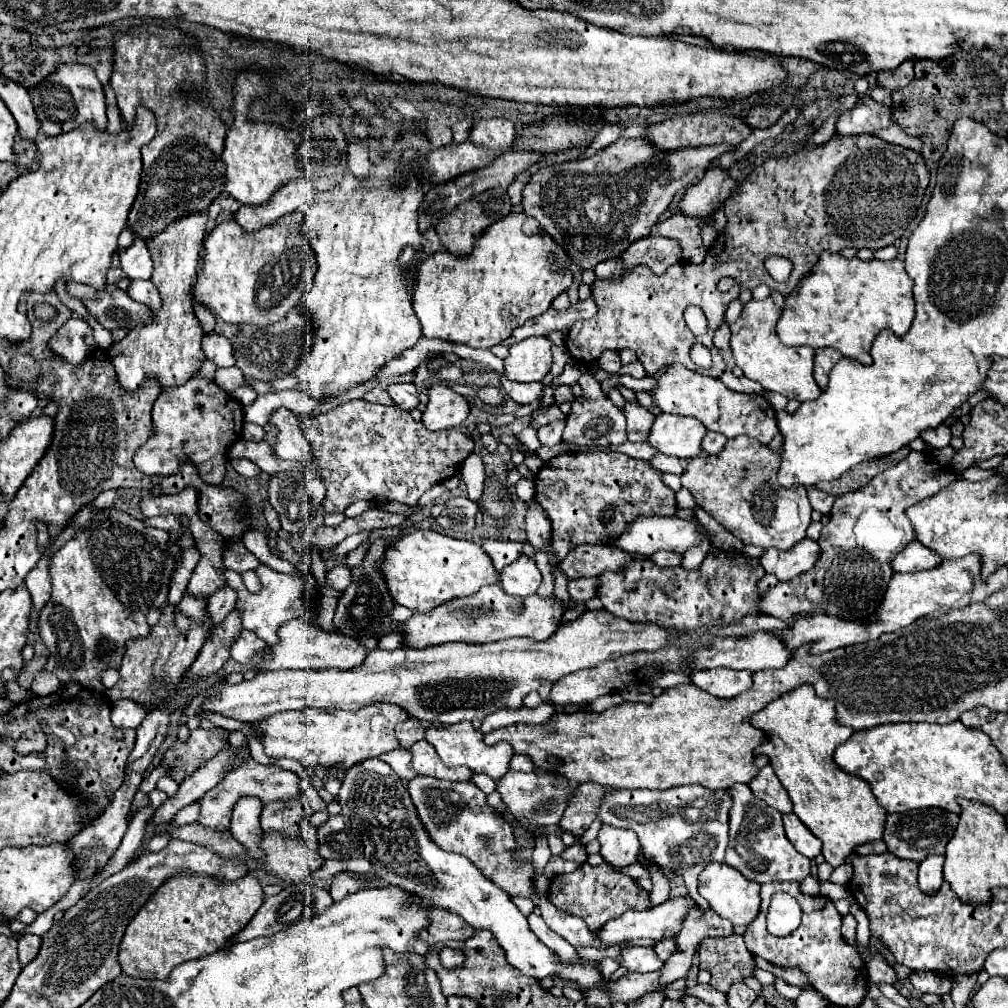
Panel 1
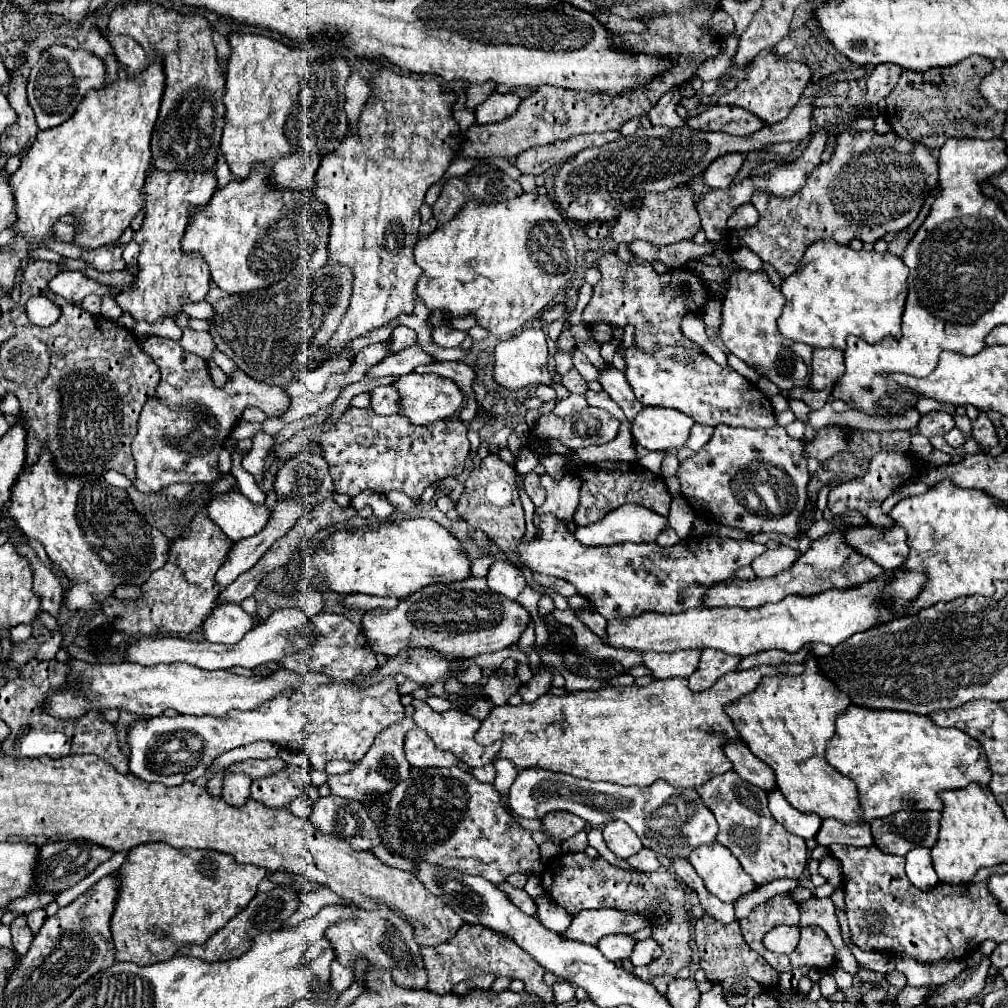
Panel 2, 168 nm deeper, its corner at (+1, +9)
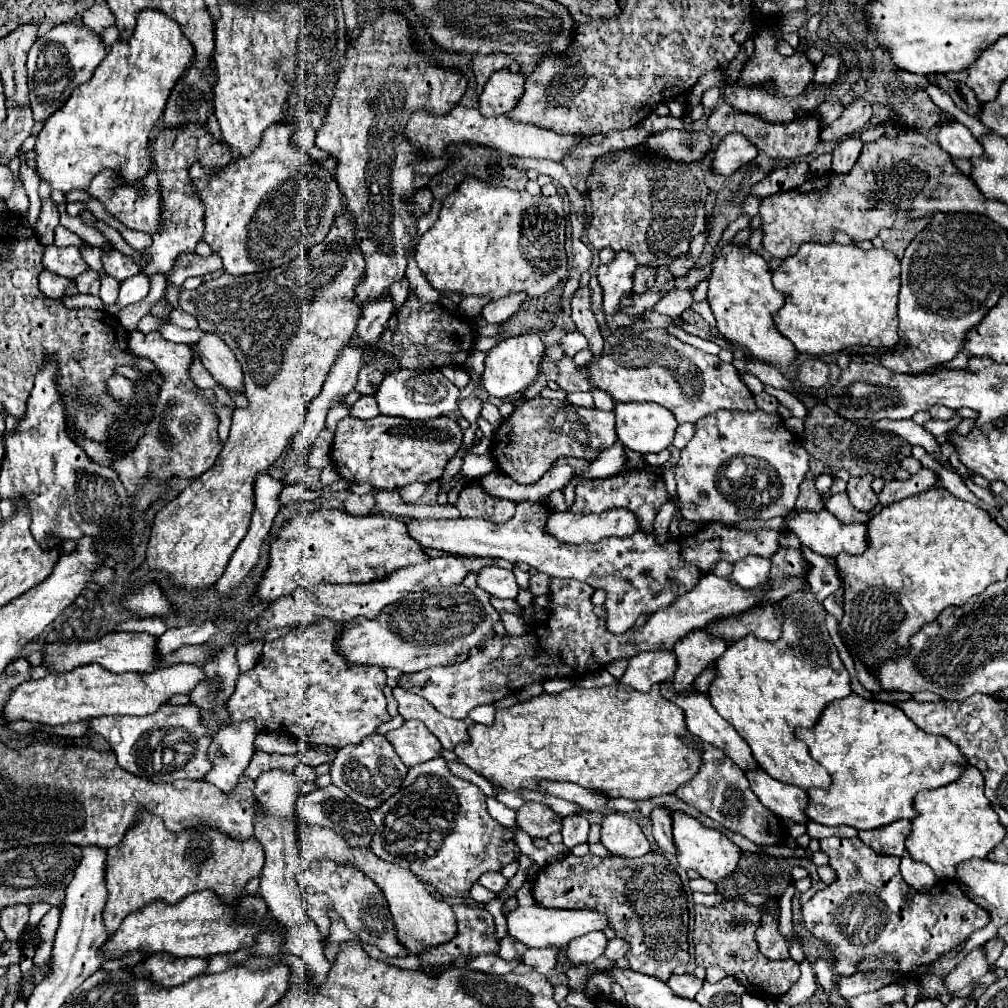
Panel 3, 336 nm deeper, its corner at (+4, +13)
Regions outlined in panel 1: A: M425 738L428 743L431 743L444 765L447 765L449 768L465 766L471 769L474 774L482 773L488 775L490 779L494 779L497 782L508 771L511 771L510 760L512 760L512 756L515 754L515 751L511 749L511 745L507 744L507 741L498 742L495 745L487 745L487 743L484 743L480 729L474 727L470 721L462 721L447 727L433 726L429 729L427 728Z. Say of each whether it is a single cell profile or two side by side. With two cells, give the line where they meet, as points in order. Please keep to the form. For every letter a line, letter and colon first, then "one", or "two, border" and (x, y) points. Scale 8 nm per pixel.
A: one

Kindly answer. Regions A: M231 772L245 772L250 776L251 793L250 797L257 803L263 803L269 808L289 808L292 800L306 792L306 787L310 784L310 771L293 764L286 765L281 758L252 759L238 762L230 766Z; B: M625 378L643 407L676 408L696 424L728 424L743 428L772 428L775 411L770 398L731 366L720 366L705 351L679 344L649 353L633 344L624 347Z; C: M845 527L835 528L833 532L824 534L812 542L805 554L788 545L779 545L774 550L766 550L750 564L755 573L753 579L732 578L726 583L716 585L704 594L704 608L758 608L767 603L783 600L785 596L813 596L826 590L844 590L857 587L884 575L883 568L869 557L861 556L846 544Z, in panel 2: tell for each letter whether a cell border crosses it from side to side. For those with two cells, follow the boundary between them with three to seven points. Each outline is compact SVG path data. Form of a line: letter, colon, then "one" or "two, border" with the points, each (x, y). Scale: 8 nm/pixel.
A: two, border (286, 765), (280, 770), (252, 779)
B: one
C: two, border (800, 554), (785, 571), (772, 577), (755, 577)

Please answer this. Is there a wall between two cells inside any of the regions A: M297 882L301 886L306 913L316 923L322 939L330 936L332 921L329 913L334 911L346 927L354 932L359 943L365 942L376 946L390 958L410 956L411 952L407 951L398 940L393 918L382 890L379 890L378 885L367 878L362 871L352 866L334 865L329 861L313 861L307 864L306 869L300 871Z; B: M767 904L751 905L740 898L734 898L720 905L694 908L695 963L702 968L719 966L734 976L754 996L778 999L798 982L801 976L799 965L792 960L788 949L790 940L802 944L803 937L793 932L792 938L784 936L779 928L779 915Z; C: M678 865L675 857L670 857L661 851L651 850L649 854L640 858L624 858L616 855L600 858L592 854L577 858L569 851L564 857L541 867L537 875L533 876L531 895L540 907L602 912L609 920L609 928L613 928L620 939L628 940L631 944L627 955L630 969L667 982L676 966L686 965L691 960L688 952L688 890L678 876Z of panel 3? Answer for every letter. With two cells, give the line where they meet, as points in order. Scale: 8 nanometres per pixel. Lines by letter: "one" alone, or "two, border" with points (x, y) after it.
A: one
B: two, border (761, 905), (754, 929), (757, 948), (770, 959), (790, 958)
C: one

